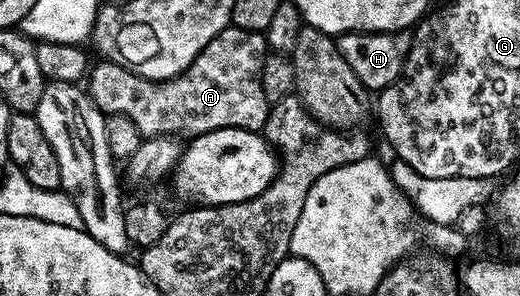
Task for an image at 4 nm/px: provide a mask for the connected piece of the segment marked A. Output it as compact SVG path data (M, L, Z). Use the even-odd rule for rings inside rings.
M228 27L220 31L213 39L209 39L209 43L203 48L201 55L197 55L197 59L193 59L190 67L173 79L169 79L168 81L150 81L141 75L131 72L131 70L126 69L123 65L118 65L106 59L99 59L96 60L96 65L94 62L94 64L90 66L89 76L85 81L85 88L87 94L91 97L91 102L94 103L103 114L116 113L117 115L125 115L129 119L133 119L133 123L137 123L137 131L144 138L174 137L178 135L180 138L190 139L192 137L199 137L202 133L217 131L218 129L250 129L252 131L259 131L262 130L263 124L267 122L269 112L269 103L265 99L265 91L261 91L261 71L263 70L263 64L267 56L269 56L269 48L267 38L263 33L254 33L253 31Z

